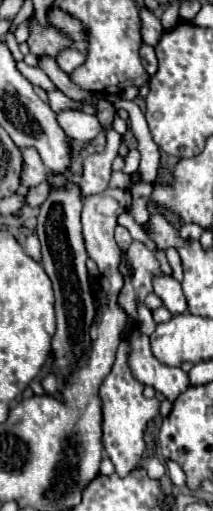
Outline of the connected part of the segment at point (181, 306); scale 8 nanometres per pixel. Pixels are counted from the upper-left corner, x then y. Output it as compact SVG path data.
M160 276L160 278L156 278L154 294L158 294L162 298L164 306L172 314L184 314L184 312L188 312L188 302L186 302L186 296L182 294L182 286L172 276Z

